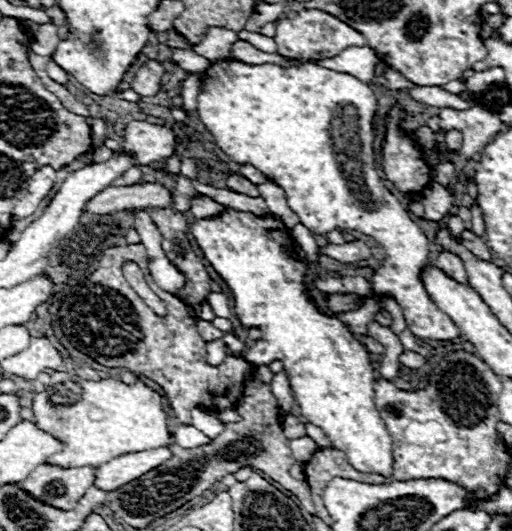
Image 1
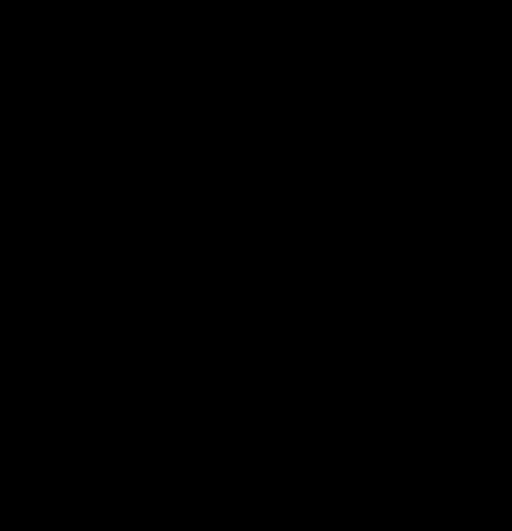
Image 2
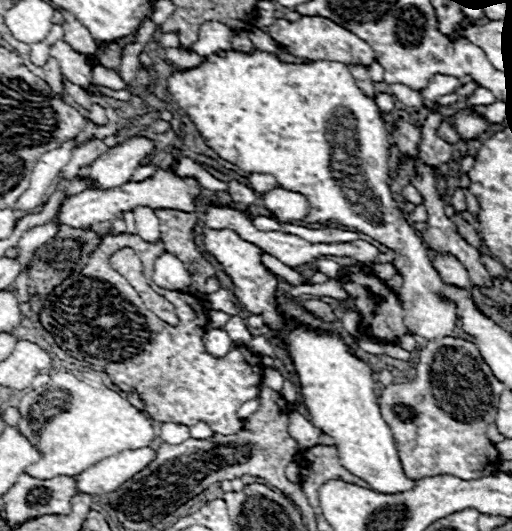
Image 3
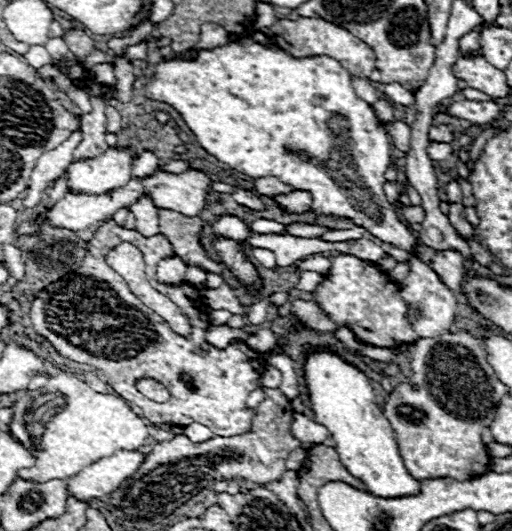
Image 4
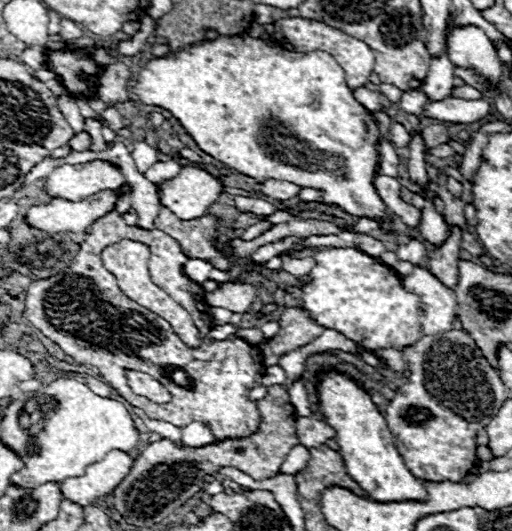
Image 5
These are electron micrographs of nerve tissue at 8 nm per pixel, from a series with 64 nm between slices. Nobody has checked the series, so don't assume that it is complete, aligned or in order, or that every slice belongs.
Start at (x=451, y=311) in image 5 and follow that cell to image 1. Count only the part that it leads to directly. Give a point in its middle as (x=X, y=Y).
(x=310, y=129)

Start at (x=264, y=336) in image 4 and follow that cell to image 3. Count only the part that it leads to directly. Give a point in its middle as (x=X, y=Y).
(x=258, y=344)

